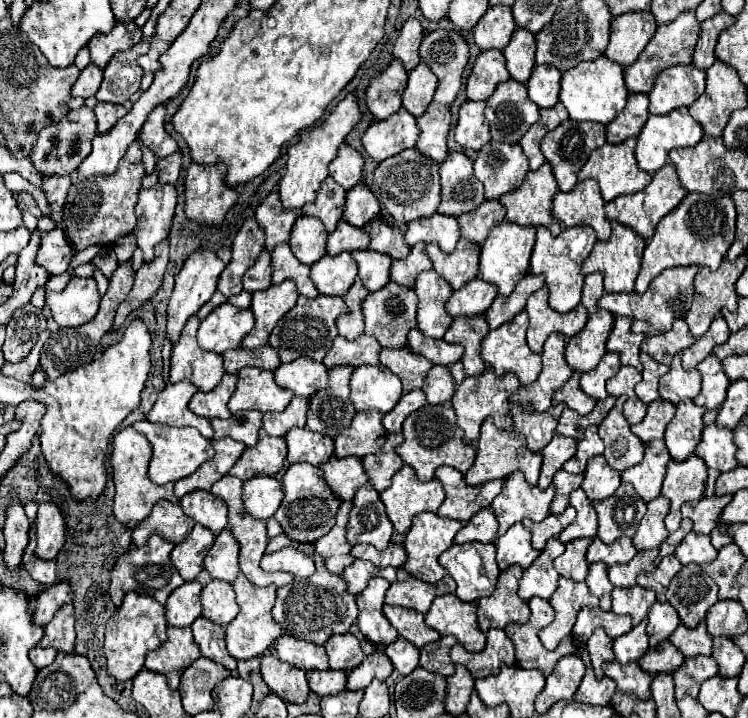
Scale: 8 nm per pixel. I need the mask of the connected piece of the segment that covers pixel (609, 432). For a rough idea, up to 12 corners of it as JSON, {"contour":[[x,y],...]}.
{"contour":[[624,396],[598,426],[604,458],[618,472],[638,464],[644,442],[622,414]]}

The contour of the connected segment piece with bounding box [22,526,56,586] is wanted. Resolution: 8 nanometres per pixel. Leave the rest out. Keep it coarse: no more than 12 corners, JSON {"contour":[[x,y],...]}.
{"contour":[[30,530],[30,544],[22,566],[38,582],[56,584],[56,562],[34,556],[36,534]]}

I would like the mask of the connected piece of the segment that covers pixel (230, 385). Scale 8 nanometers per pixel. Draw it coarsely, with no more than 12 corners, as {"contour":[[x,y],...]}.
{"contour":[[224,374],[210,392],[198,392],[190,410],[202,418],[228,418],[236,374]]}

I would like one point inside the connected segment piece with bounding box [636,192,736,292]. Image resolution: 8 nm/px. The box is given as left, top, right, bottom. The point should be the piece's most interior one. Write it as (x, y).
(700, 229)

